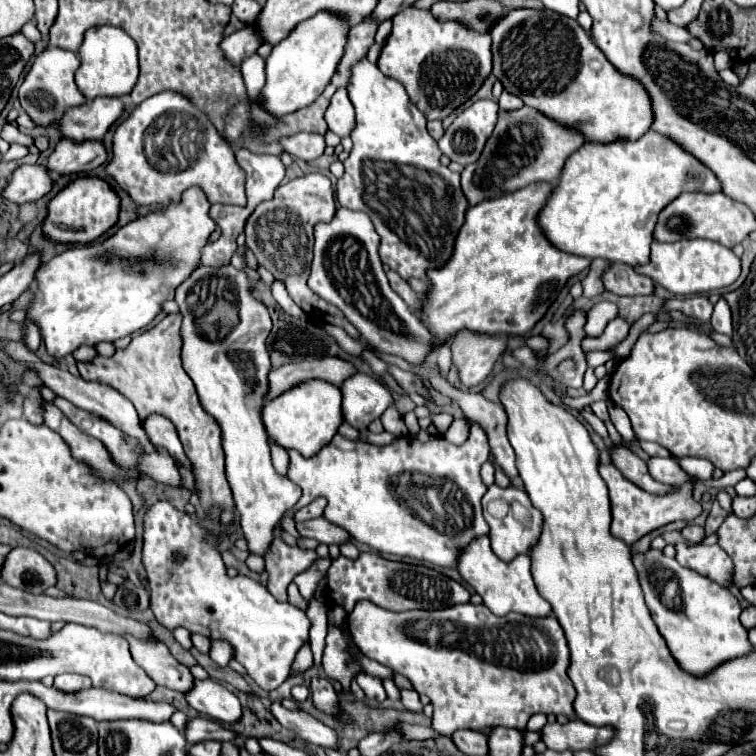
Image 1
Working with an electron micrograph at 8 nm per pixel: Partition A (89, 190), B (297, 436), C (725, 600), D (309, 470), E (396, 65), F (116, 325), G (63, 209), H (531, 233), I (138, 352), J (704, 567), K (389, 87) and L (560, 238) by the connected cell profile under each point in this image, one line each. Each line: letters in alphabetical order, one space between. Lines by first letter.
A G
B
C
D
E
F
H
I
J
K
L

